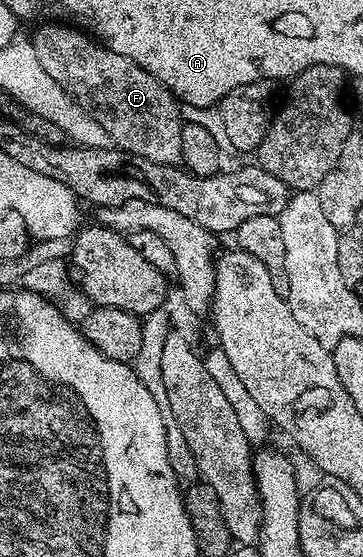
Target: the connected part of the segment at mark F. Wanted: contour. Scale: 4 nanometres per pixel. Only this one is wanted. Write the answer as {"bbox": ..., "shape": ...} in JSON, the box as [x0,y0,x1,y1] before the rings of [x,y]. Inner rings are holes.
{"bbox":[33,21,182,164],"shape":[[[47,21],[36,27],[39,28],[33,42],[41,69],[53,77],[56,86],[65,89],[69,97],[93,115],[114,146],[149,161],[182,164],[180,108],[164,83],[145,73],[145,69],[129,57],[113,53],[113,49],[103,46],[78,27],[59,21]]]}

